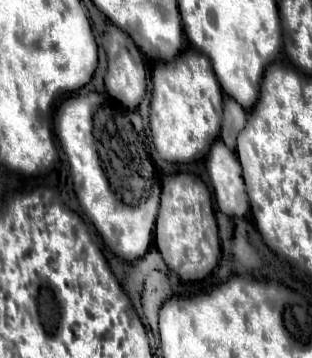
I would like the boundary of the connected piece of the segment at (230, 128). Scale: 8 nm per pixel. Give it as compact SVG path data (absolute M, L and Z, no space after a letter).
M225 98L223 104L223 126L221 126L221 140L227 144L227 148L235 150L235 138L245 126L245 110L233 102L233 98Z

